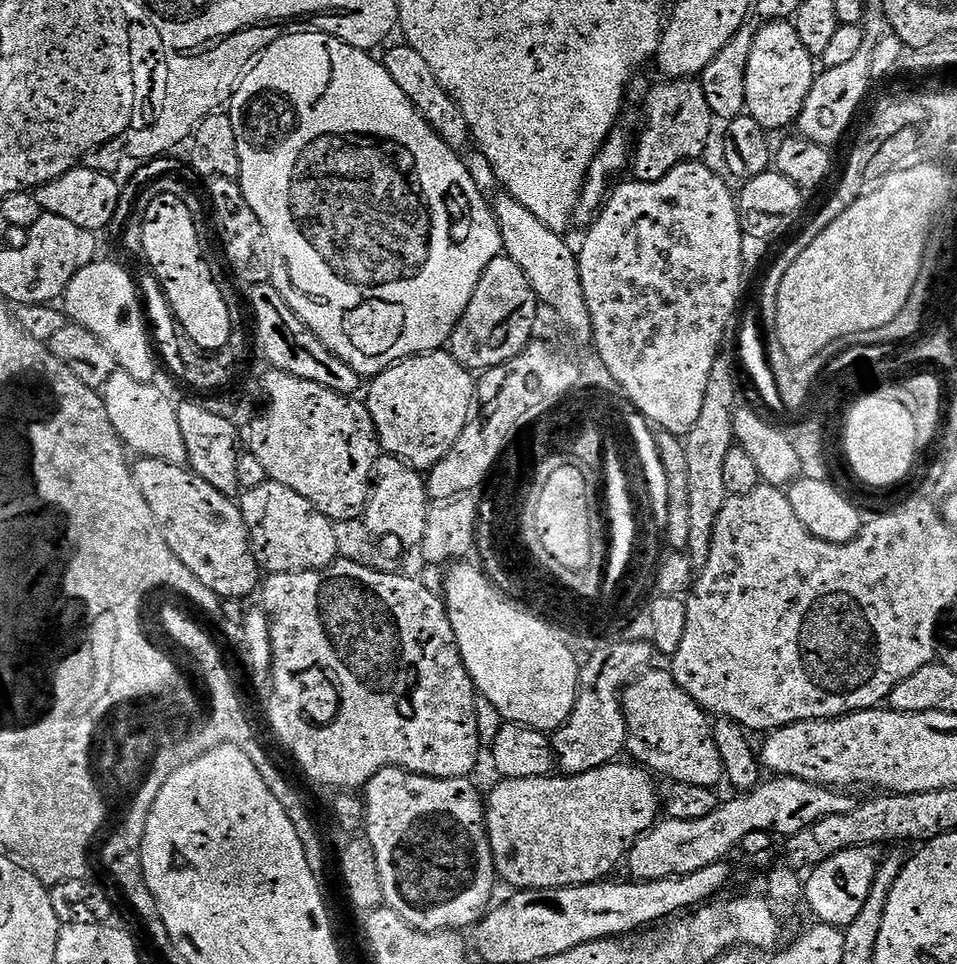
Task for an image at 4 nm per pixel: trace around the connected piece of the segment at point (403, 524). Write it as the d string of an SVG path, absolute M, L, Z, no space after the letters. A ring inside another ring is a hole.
M381 455L376 462L376 471L373 475L368 493L368 505L364 507L362 517L364 524L375 536L390 535L398 538L405 549L415 549L423 540L426 532L426 522L430 509L430 497L425 477L417 469L411 468L409 464L399 460L397 456Z

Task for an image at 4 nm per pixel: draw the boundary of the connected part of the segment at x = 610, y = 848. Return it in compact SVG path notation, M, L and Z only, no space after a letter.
M613 762L611 764L607 764L606 766L602 766L598 770L590 770L586 774L578 774L577 776L565 776L563 774L555 774L556 776L543 776L543 774L534 775L532 778L522 778L521 780L506 780L501 779L499 781L500 785L497 786L496 789L493 790L492 793L487 793L486 796L486 819L488 821L488 841L490 842L490 846L492 847L492 857L494 858L494 862L496 863L496 874L497 877L501 881L504 880L508 884L513 884L511 887L516 890L527 890L529 888L573 888L574 886L578 886L579 884L594 884L600 881L603 881L605 878L611 877L613 875L612 867L615 866L616 863L623 861L625 857L627 857L628 851L632 848L632 845L636 843L637 840L640 839L644 833L650 831L652 829L652 825L657 823L658 813L662 808L662 800L658 795L656 796L656 784L657 781L653 779L651 775L643 767L637 766L635 763L627 762L628 764L624 764L625 762Z

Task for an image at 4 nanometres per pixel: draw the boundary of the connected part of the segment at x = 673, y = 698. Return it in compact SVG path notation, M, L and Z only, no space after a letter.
M655 668L636 676L620 697L628 727L627 755L657 777L669 776L669 781L677 784L715 789L716 783L721 783L724 767L714 746L709 713L678 686L671 671Z

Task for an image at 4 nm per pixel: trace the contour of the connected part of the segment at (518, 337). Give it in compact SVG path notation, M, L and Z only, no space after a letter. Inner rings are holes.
M506 255L496 256L483 272L470 305L448 343L452 357L471 372L485 372L520 356L533 339L540 303L522 268Z

